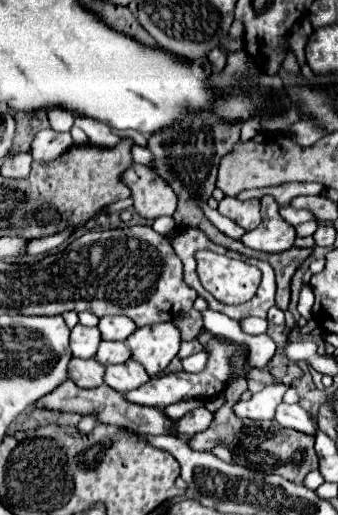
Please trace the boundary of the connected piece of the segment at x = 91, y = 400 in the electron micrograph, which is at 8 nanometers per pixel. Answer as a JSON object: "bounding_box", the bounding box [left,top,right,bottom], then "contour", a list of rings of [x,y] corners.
{"bounding_box":[36,380,176,436],"contour":[[[66,380],[62,386],[58,386],[54,392],[50,392],[48,396],[44,396],[42,400],[38,400],[36,404],[38,408],[52,408],[52,410],[62,410],[62,412],[80,412],[80,414],[98,414],[100,422],[108,422],[108,424],[116,424],[116,426],[124,426],[130,428],[134,432],[140,434],[170,434],[176,436],[174,430],[174,420],[170,420],[164,410],[154,408],[154,406],[138,406],[132,402],[126,402],[124,394],[112,390],[110,386],[102,384],[98,388],[78,388],[72,380]]]}

